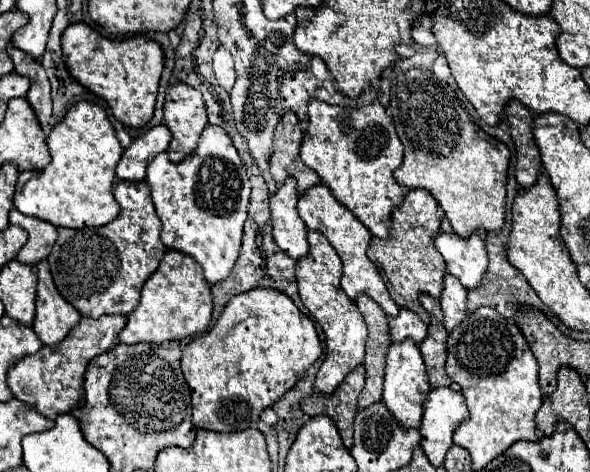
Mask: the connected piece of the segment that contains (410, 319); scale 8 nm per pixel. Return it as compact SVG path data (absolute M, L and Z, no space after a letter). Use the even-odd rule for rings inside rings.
M399 308L399 314L395 318L389 316L389 334L391 342L413 338L419 344L427 336L427 324L415 312Z

